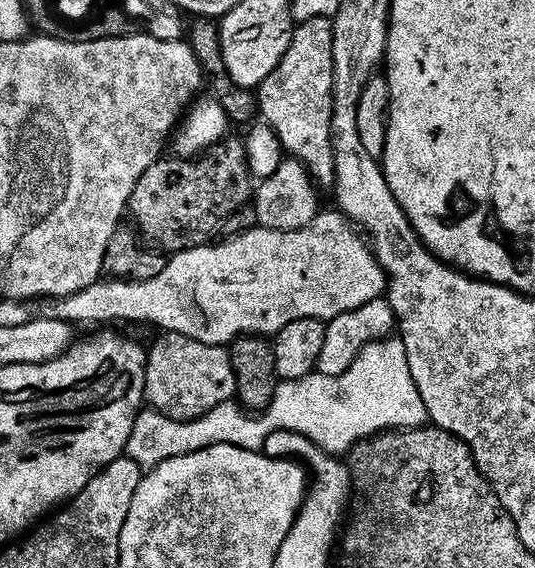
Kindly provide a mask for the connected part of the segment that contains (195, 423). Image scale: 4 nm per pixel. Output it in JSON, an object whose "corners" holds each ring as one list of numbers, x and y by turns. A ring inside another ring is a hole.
{"corners":[[386,338,373,340,367,346,363,346,355,362,351,362,351,366,343,370,343,374,328,376,314,370,298,380,280,381,269,405,256,414,250,414,233,400,224,400,219,406,207,410,207,414,187,420,176,420,156,410,142,410,135,418,135,426,131,426,131,438,127,438,124,455,131,457,142,469,148,470,167,458,191,454,212,444,230,444,259,452,264,449,265,439,276,432,303,434,312,444,317,444,325,452,345,454,354,446,386,430,420,428,426,420,423,398,419,398,419,390,411,378,411,366,407,366,403,342,399,338]]}

